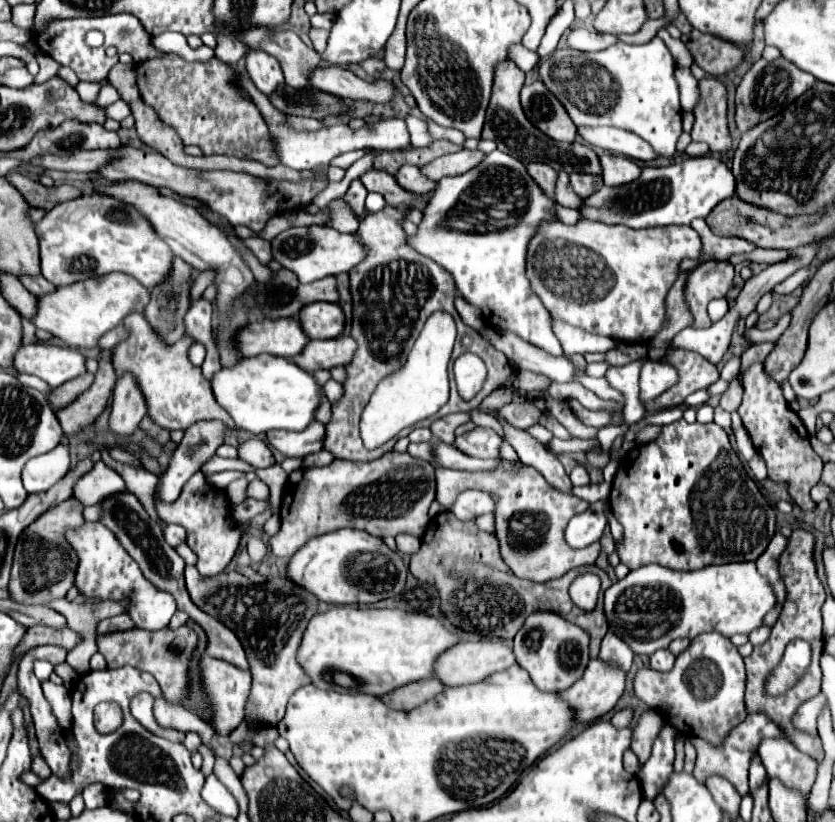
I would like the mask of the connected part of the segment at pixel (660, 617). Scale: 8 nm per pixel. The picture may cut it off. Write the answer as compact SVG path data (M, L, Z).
M754 561L707 566L697 572L675 572L659 564L651 564L629 572L623 580L615 582L605 592L605 616L609 622L609 630L619 634L619 638L623 638L635 654L653 654L655 650L667 648L675 638L691 640L703 632L713 630L717 630L725 638L731 638L735 634L751 634L755 628L763 626L765 614L775 604L777 598L773 586L757 572Z

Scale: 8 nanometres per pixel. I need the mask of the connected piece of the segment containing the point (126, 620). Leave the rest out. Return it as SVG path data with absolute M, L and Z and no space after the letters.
M121 614L121 616L115 616L115 618L109 618L109 620L101 620L99 626L97 626L97 634L107 634L107 632L115 632L115 630L127 630L127 628L133 628L135 622L131 620L129 614Z

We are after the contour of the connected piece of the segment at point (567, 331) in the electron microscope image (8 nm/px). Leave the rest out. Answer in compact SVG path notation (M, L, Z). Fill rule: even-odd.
M553 320L553 330L567 356L587 354L587 352L609 352L619 346L619 342L615 342L611 338L593 336L593 334L587 334L585 330L579 330L579 328L567 326L563 322L555 322L555 320Z

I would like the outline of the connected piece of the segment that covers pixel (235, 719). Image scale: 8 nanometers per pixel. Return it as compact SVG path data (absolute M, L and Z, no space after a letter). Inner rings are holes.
M203 656L201 670L203 670L203 686L205 686L205 692L209 694L211 710L215 716L213 718L215 732L217 734L231 734L245 716L245 704L247 704L249 690L251 690L251 672L243 672L235 666L229 666L229 662L215 660L211 656Z

